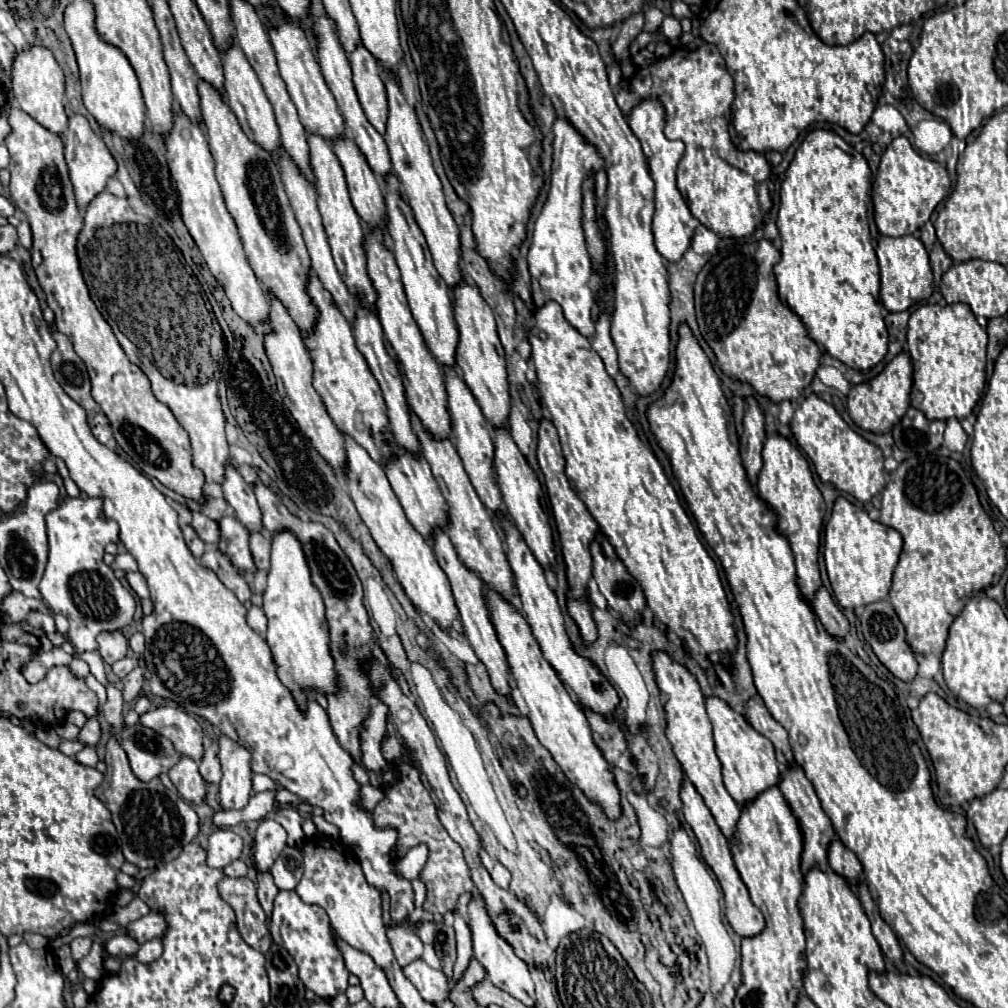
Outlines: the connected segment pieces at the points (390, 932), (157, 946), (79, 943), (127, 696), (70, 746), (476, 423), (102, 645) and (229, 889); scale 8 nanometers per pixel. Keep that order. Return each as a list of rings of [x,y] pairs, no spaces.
[[[392,922],[392,926],[386,928],[386,936],[400,966],[406,966],[408,962],[422,956],[424,944],[410,922]]]
[[[152,938],[152,940],[148,940],[148,942],[142,944],[140,950],[136,952],[136,958],[138,958],[140,962],[144,962],[144,964],[154,962],[154,960],[158,960],[160,956],[162,956],[162,938]]]
[[[74,938],[70,942],[70,948],[72,948],[72,958],[76,962],[80,962],[88,952],[90,952],[90,946],[92,946],[92,940],[90,938]]]
[[[140,660],[140,666],[134,668],[124,680],[124,690],[122,690],[122,698],[124,698],[124,704],[130,704],[134,702],[138,696],[140,696],[140,690],[142,690],[142,684],[144,684],[144,662]]]
[[[62,740],[62,744],[58,746],[58,750],[60,750],[62,754],[66,754],[66,756],[76,756],[82,748],[84,748],[84,744],[80,744],[80,742],[76,742],[76,740]]]
[[[442,368],[444,378],[446,378],[446,392],[448,392],[448,408],[450,408],[450,416],[452,416],[452,442],[454,448],[458,452],[458,456],[464,462],[464,470],[468,472],[468,478],[478,494],[478,498],[482,500],[482,504],[490,510],[490,512],[500,512],[502,510],[502,494],[496,482],[496,470],[494,470],[494,442],[488,430],[488,422],[480,410],[480,406],[476,406],[476,398],[472,398],[472,392],[468,390],[468,386],[464,386],[464,382],[458,378],[454,368]]]
[[[100,634],[98,636],[98,652],[102,654],[106,664],[114,664],[116,660],[122,660],[128,652],[128,640],[124,634]]]
[[[224,878],[218,884],[218,892],[224,902],[236,912],[236,924],[246,944],[258,952],[268,952],[272,936],[268,932],[266,914],[256,898],[256,884],[250,878]]]

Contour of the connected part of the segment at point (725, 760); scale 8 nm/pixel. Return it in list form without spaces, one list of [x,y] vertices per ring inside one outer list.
[[[710,696],[706,698],[706,712],[714,726],[714,740],[716,740],[716,754],[722,762],[722,776],[724,786],[736,804],[744,802],[744,798],[752,798],[752,794],[760,794],[764,786],[776,786],[780,782],[780,768],[774,756],[774,746],[756,732],[742,714],[734,712],[722,698]]]

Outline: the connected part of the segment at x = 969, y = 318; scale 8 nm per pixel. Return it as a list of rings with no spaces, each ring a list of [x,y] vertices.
[[[922,304],[912,312],[908,322],[908,352],[912,356],[913,385],[910,404],[926,414],[928,420],[948,420],[948,418],[966,418],[978,404],[986,377],[986,349],[988,336],[986,329],[976,322],[974,312],[968,304]]]

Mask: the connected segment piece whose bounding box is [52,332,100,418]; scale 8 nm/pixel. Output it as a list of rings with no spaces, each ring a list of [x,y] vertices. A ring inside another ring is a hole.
[[[54,332],[52,336],[58,344],[58,348],[52,354],[52,370],[58,384],[70,398],[74,398],[86,410],[88,418],[94,418],[100,412],[100,406],[90,396],[90,378],[84,362],[74,352],[68,336],[64,336],[62,332]]]

